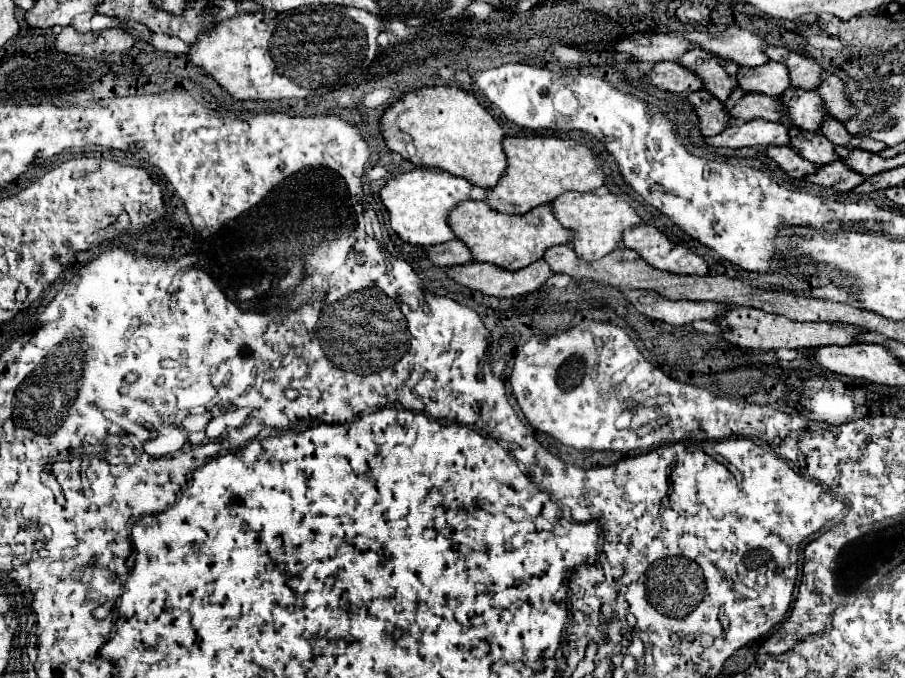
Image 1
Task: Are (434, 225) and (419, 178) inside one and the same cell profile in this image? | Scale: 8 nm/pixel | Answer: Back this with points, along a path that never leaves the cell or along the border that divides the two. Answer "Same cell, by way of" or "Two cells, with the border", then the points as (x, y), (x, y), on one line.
Same cell, by way of (418, 202)

